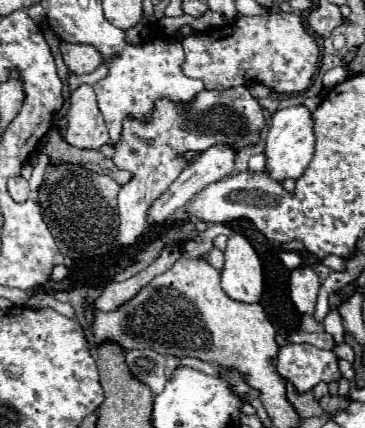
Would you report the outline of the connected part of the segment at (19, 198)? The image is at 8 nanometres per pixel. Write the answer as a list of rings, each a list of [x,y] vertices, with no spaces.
[[[13,176],[9,178],[9,194],[15,202],[25,202],[31,198],[31,190],[29,190],[29,184],[23,176]]]

